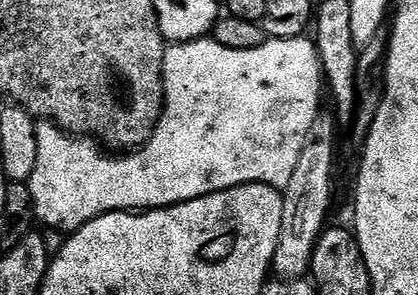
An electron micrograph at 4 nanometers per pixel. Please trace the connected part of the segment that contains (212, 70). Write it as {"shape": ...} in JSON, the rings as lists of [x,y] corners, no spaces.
{"shape":[[[308,36],[269,39],[264,45],[247,51],[235,51],[231,47],[223,47],[212,39],[173,43],[165,50],[161,81],[165,85],[165,107],[161,110],[159,123],[149,141],[145,142],[140,149],[134,149],[124,155],[110,155],[96,140],[87,137],[74,137],[73,134],[66,133],[64,129],[60,129],[51,121],[44,119],[37,121],[39,159],[35,159],[35,171],[27,184],[31,191],[33,211],[40,224],[42,221],[47,228],[58,229],[61,235],[68,235],[77,232],[87,222],[93,221],[105,213],[165,209],[168,205],[178,205],[184,201],[199,199],[212,193],[227,191],[231,187],[250,185],[251,183],[263,183],[283,191],[287,187],[287,183],[291,183],[291,174],[294,173],[295,166],[299,164],[299,151],[303,151],[305,138],[313,130],[314,125],[318,124],[317,112],[321,109],[321,93],[323,97],[321,60],[317,54],[316,44]]]}

